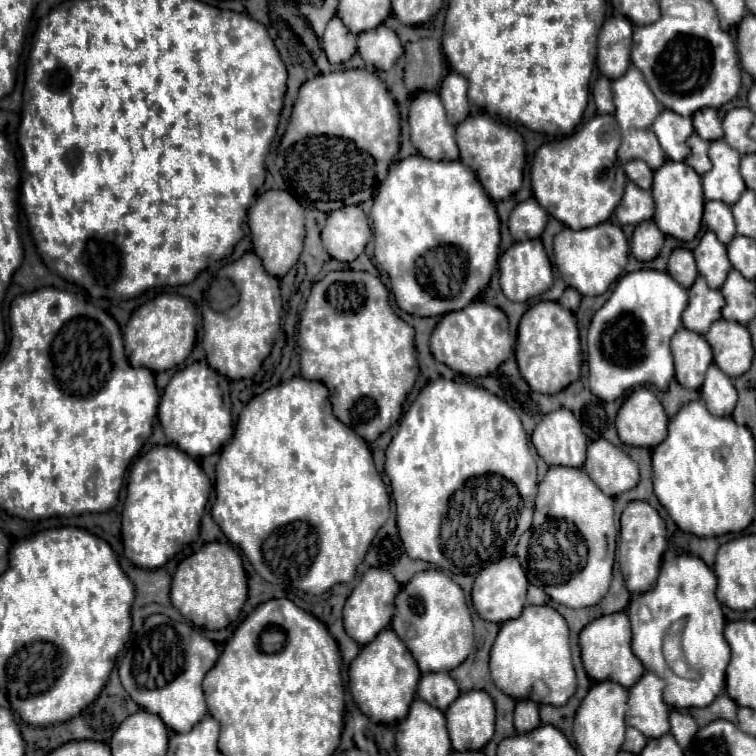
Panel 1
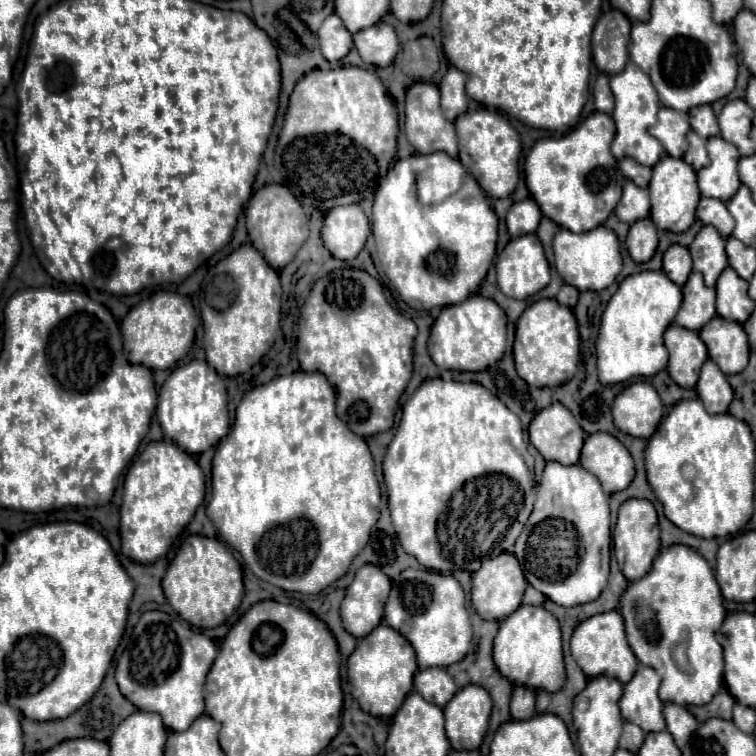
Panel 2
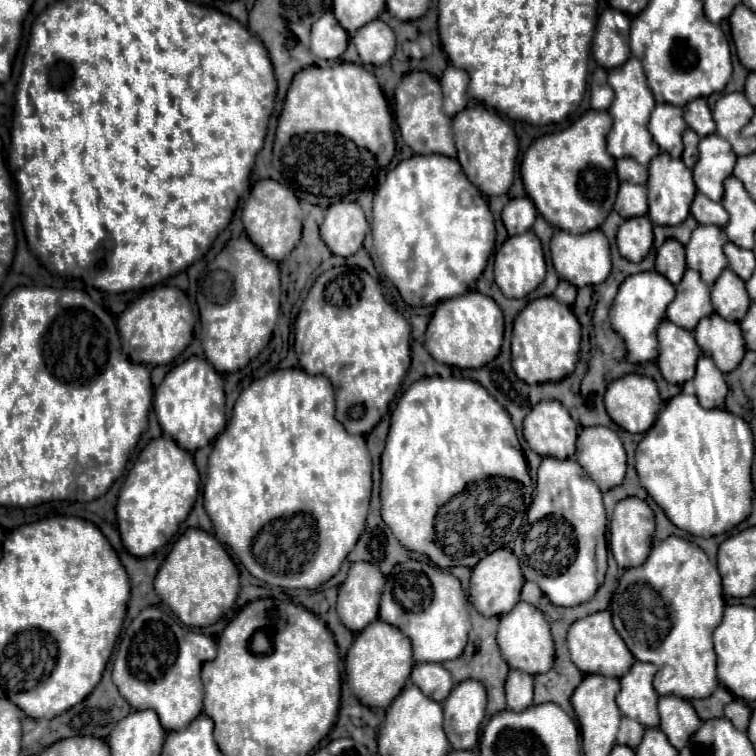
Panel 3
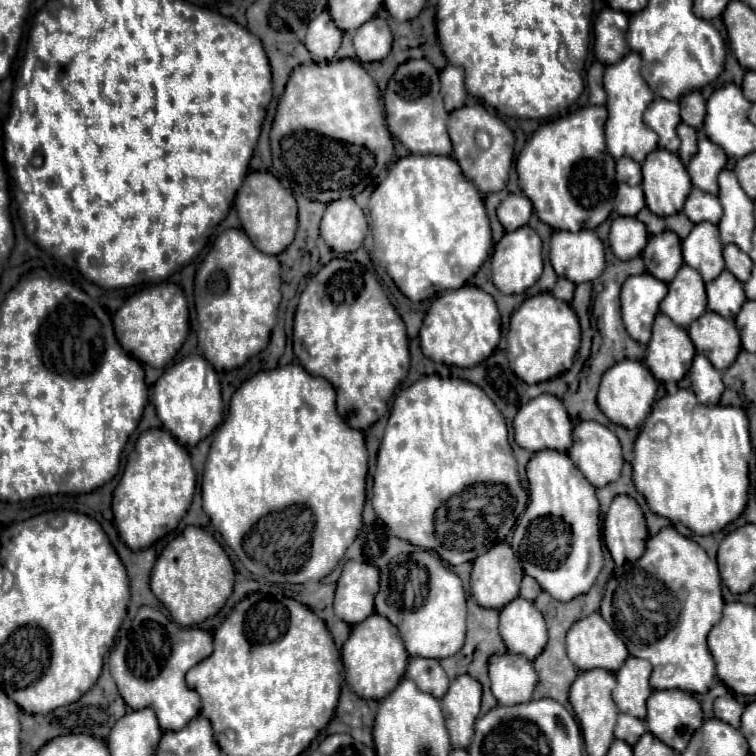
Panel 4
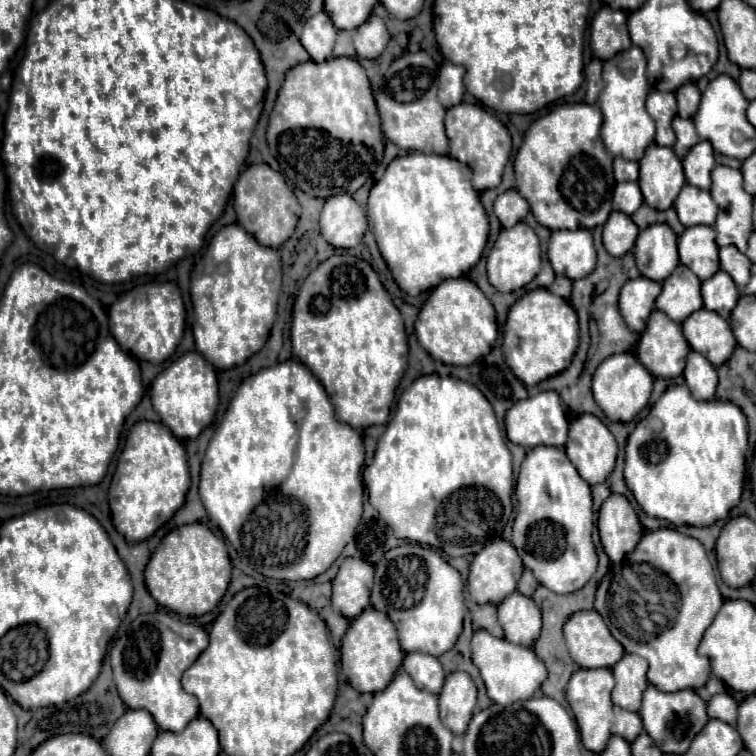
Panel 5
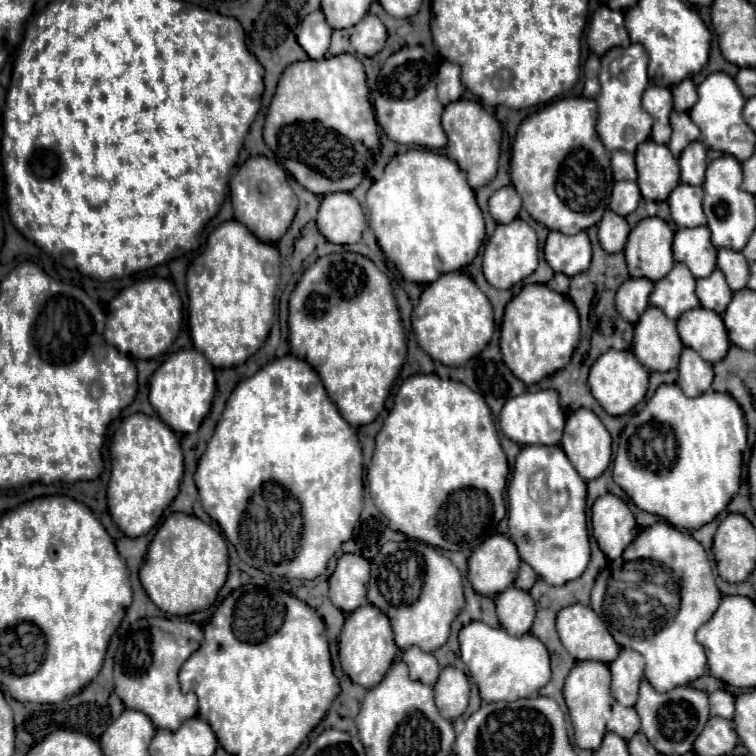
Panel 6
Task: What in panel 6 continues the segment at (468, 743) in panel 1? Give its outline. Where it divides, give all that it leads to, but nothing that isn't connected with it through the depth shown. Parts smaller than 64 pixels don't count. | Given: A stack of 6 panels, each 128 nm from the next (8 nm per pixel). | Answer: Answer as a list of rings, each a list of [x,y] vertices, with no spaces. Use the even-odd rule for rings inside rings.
[[[452,666],[444,668],[440,672],[440,680],[434,686],[434,694],[436,694],[438,712],[446,720],[454,722],[468,708],[470,684],[468,684],[466,674],[462,670],[458,670],[458,668],[452,668]]]

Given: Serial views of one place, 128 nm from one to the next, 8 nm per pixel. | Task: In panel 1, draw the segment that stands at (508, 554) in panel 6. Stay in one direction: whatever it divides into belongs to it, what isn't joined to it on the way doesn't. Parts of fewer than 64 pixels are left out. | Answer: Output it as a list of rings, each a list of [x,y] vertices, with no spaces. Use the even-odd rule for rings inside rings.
[[[504,556],[504,560],[488,564],[488,568],[484,568],[476,576],[472,588],[472,604],[484,620],[502,624],[506,620],[520,616],[522,608],[526,606],[526,588],[528,588],[528,578],[516,556]]]

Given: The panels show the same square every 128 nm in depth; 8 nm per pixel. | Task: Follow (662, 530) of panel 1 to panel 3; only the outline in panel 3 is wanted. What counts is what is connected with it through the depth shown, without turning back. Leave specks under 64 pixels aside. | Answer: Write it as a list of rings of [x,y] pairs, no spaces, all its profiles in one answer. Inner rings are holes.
[[[624,498],[610,520],[610,548],[622,570],[642,566],[654,538],[654,512],[640,498]]]

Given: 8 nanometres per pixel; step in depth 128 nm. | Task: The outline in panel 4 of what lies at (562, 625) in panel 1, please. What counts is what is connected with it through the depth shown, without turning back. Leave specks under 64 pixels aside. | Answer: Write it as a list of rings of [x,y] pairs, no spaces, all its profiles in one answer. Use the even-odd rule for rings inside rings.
[[[524,598],[512,600],[512,604],[500,610],[500,636],[512,654],[524,656],[534,662],[538,654],[544,652],[548,642],[546,622],[534,602]]]

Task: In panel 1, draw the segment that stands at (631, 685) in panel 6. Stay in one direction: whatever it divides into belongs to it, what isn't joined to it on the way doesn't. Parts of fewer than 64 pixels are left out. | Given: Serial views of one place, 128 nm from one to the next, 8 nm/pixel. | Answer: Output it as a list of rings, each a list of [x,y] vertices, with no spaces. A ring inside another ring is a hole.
[[[646,672],[628,692],[628,712],[626,724],[644,732],[646,738],[664,736],[670,732],[670,706],[662,700],[662,690],[666,682],[654,672]]]

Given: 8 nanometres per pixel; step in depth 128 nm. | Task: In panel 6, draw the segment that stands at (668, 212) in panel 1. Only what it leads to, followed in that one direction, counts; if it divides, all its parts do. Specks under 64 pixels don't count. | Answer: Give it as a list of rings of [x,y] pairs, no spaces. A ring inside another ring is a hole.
[[[646,140],[636,152],[638,186],[646,200],[664,202],[680,184],[680,166],[666,144]]]

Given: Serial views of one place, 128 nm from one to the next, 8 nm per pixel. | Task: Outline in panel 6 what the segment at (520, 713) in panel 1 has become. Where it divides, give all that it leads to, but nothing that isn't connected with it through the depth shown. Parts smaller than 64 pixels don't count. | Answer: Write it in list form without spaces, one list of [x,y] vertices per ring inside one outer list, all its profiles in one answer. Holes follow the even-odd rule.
[[[470,622],[460,630],[458,638],[462,660],[470,668],[484,702],[500,702],[500,700],[512,702],[528,698],[534,696],[550,680],[548,650],[532,634],[516,638],[510,636],[504,628],[492,628],[484,622]]]

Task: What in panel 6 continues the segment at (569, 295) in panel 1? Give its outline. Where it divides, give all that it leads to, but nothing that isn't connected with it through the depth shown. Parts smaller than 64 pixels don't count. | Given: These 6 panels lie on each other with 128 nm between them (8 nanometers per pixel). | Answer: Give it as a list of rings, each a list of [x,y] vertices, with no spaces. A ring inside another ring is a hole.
[[[554,274],[554,278],[552,278],[546,286],[552,288],[554,292],[566,294],[566,292],[568,292],[568,284],[570,284],[570,278],[568,278],[568,276],[564,276],[564,274]]]

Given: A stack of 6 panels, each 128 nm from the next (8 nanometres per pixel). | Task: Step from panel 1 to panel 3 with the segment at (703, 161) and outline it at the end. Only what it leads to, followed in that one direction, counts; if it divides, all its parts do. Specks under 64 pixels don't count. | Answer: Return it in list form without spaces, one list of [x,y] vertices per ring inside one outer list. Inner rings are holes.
[[[688,128],[684,132],[684,154],[682,154],[682,160],[688,168],[692,168],[698,162],[698,142],[700,142],[698,134]]]

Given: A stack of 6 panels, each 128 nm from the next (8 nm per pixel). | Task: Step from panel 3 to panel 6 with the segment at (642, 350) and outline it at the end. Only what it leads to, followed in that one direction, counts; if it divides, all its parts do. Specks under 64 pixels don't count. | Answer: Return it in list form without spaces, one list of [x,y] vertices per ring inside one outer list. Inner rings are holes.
[[[644,278],[626,280],[616,294],[616,310],[620,312],[620,316],[624,316],[624,320],[628,320],[630,324],[636,324],[636,320],[648,308],[648,298],[652,294],[652,288],[654,288],[652,280]]]

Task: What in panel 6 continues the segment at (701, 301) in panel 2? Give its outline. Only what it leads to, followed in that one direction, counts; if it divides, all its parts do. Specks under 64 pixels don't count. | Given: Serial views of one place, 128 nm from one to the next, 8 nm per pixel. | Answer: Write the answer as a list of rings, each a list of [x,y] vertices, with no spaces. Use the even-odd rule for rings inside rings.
[[[676,262],[674,268],[654,284],[654,292],[650,296],[650,304],[660,308],[670,320],[678,320],[684,312],[698,308],[700,300],[694,292],[696,278],[688,270],[686,264]]]

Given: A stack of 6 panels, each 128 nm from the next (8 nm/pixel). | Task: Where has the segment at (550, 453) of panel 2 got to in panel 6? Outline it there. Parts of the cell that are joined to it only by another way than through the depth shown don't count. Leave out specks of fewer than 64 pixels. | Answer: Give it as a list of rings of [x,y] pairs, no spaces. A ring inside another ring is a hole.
[[[540,390],[540,392],[526,392],[520,396],[510,398],[502,412],[500,412],[500,430],[506,438],[518,442],[520,446],[526,444],[560,444],[564,432],[564,410],[560,408],[558,392],[556,390]]]

